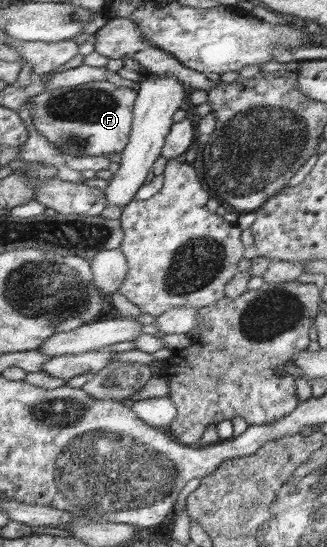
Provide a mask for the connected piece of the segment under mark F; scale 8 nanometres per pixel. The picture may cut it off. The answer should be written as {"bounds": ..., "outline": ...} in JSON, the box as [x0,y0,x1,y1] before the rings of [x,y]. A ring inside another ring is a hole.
{"bounds":[31,81,138,157],"outline":[[[97,81],[77,85],[76,87],[57,88],[51,92],[43,92],[33,97],[34,103],[31,112],[33,114],[33,123],[43,135],[55,147],[58,147],[63,154],[68,157],[74,156],[108,156],[110,153],[119,153],[126,149],[132,127],[133,103],[137,102],[138,92],[129,87],[116,87],[109,81]]]}

